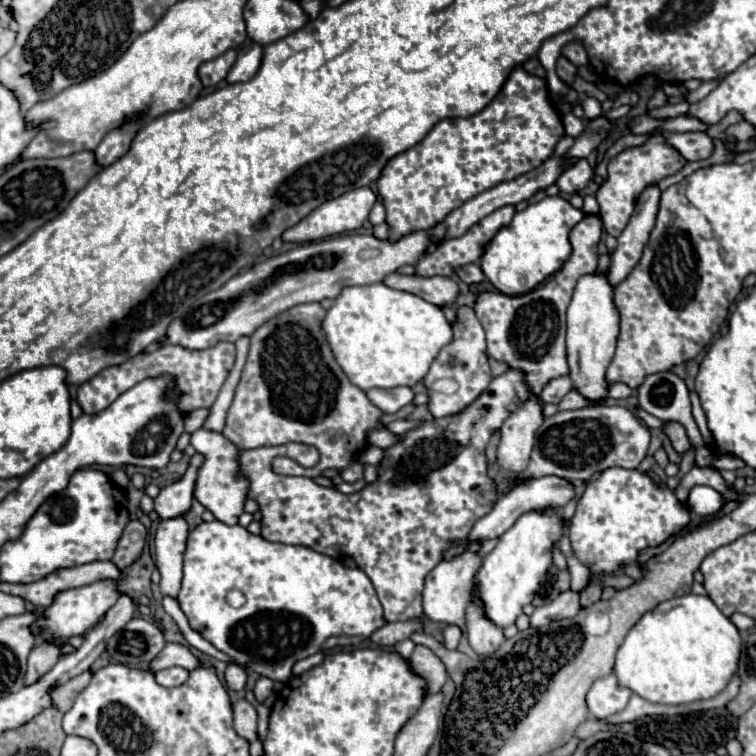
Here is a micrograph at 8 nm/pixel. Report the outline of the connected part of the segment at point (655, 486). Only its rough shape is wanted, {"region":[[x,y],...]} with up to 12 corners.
{"region":[[611,468],[571,518],[591,572],[645,572],[639,552],[691,522],[665,482]]}

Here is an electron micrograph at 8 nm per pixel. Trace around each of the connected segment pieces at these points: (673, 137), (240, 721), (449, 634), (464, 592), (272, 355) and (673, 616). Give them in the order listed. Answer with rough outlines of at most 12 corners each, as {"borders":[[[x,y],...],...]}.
{"borders":[[[665,132],[685,160],[707,158],[713,142],[703,132]],[[245,698],[233,704],[235,732],[257,740],[257,712]],[[447,626],[445,646],[453,650],[459,644],[461,630]],[[479,546],[425,578],[423,614],[463,628]],[[317,302],[251,334],[223,434],[303,442],[341,472],[385,428],[351,384]],[[709,596],[661,602],[615,676],[657,704],[717,696],[741,636]]]}

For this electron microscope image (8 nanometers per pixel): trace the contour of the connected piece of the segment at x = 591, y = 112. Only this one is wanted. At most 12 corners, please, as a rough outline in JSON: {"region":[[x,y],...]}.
{"region":[[595,98],[581,100],[587,118],[601,114],[601,104]]}

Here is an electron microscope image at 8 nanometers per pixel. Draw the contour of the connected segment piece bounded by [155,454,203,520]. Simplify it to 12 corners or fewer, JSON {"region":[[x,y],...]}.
{"region":[[199,454],[185,476],[165,486],[155,498],[161,520],[185,516],[191,510]]}

